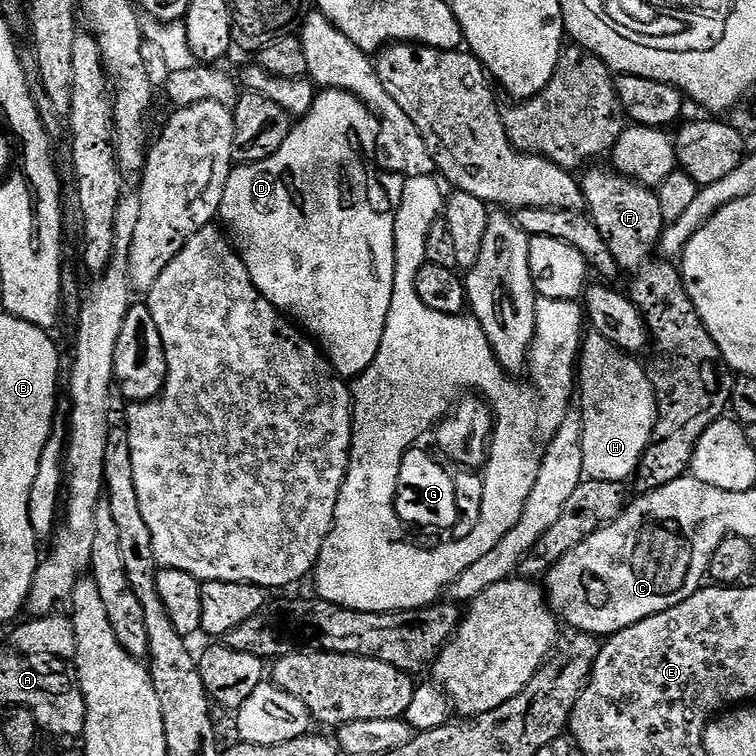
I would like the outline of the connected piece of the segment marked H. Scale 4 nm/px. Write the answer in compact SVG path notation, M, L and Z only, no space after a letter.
M589 331L583 337L580 345L580 358L578 361L578 407L580 416L584 420L582 430L582 466L584 467L585 477L589 480L601 480L602 482L628 482L636 475L637 468L640 467L640 459L646 450L646 446L652 441L652 431L656 428L656 391L648 383L648 374L645 365L639 364L635 355L623 352L610 338L602 338L602 334Z

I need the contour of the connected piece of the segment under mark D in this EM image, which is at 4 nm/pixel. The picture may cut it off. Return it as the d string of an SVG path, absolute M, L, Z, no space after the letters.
M336 88L321 91L312 104L312 109L293 123L292 133L273 156L266 158L261 164L240 164L233 167L230 178L226 178L226 190L222 190L222 206L218 217L219 223L230 237L232 247L242 258L246 270L250 270L250 278L256 289L279 312L291 318L309 337L314 338L326 353L334 371L345 378L362 375L374 362L378 346L382 342L382 334L386 330L390 298L394 298L394 218L402 202L405 177L397 176L391 170L378 171L373 157L376 155L379 130L380 121L375 113L356 96Z

